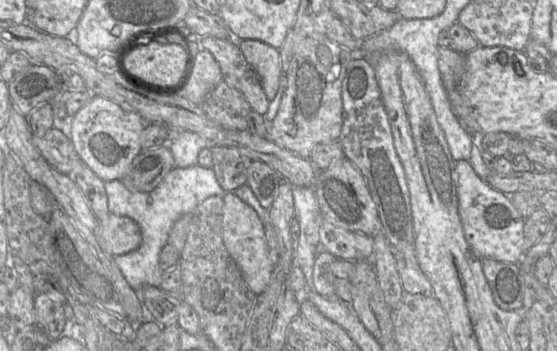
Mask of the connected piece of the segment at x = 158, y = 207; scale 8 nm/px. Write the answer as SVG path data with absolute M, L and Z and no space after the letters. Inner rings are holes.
M187 130L170 132L168 145L174 158L175 167L167 173L161 183L152 191L132 192L124 186L121 180L105 182L109 212L115 215L131 218L138 224L141 231L142 243L138 249L127 254L114 257L116 265L122 272L130 287L136 293L142 293L142 290L146 286L155 286L160 288L163 271L159 266L159 255L164 245L168 242L169 233L174 223L183 215L192 214L206 198L210 196L224 197L227 193L219 185L213 168L205 168L198 164L198 154L200 150L205 147L210 149L212 146L217 145L211 145L203 136Z

